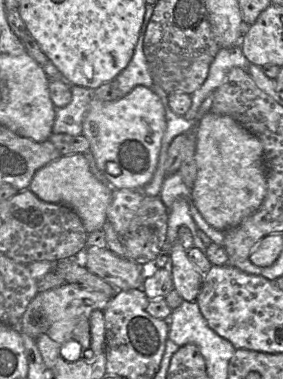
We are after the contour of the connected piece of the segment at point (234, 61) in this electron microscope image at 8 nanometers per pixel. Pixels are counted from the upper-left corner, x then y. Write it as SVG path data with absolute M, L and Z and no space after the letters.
M240 46L221 48L209 68L207 79L203 85L191 95L191 107L183 117L187 120L195 119L203 101L221 86L229 71L234 67L247 70L249 64Z

